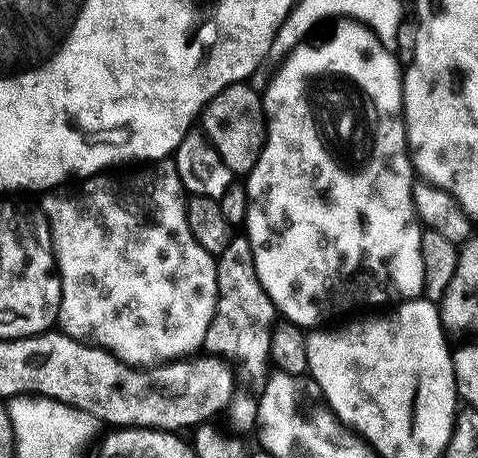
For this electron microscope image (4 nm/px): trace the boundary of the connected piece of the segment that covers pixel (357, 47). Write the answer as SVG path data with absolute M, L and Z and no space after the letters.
M343 19L338 22L339 25L331 33L331 38L320 40L318 44L325 49L325 69L335 69L335 71L343 71L343 73L349 73L351 77L355 77L365 89L369 95L375 97L375 103L379 107L379 113L383 119L343 119L343 123L339 125L333 117L329 117L325 111L307 111L307 105L303 99L295 99L295 101L287 101L289 97L281 95L281 99L275 95L275 99L269 99L269 101L263 101L263 110L267 113L267 141L263 144L263 150L261 151L261 159L257 159L257 163L252 167L251 172L246 174L245 184L247 186L247 219L245 222L245 236L247 242L253 247L253 263L257 267L257 279L261 279L261 287L265 287L265 291L269 295L269 299L275 304L276 310L286 320L298 325L300 329L304 331L314 330L316 327L322 326L323 321L327 316L339 317L346 309L359 309L355 311L363 311L366 305L383 305L379 307L387 307L392 303L398 303L401 301L414 301L423 292L423 268L421 267L421 235L423 229L421 228L421 222L419 216L415 214L415 204L413 203L413 195L411 194L411 187L413 184L413 157L407 147L407 125L403 122L403 73L401 72L401 66L396 60L396 54L392 50L387 49L382 43L379 42L379 37L374 31L368 29L362 21L353 21L350 19Z

